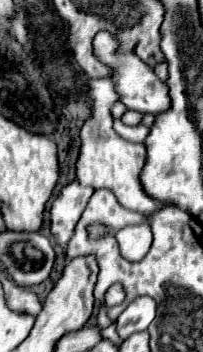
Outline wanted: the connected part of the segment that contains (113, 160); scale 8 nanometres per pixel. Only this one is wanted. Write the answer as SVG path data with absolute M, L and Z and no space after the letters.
M100 78L100 80L90 80L88 82L88 98L90 98L90 118L84 122L80 128L80 152L76 160L76 180L84 186L92 188L108 188L114 192L116 200L134 212L144 212L150 214L166 204L154 202L142 192L142 186L138 182L138 174L144 166L144 144L134 144L124 138L120 138L114 128L112 128L112 116L110 116L110 106L118 100L114 94L114 84L110 78Z

